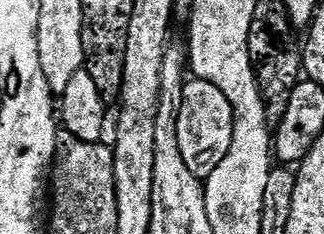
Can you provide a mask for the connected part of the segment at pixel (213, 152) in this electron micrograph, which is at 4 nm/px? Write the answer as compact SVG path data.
M191 77L183 88L176 133L179 136L181 155L189 171L194 172L198 178L207 179L228 155L234 139L234 113L226 93L208 80Z

